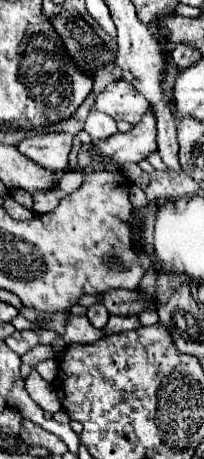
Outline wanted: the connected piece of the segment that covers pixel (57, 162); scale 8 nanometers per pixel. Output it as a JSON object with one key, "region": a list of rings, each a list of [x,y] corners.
{"region":[[[46,132],[32,138],[24,138],[16,144],[20,154],[32,158],[38,166],[44,166],[52,172],[64,170],[68,164],[68,154],[72,148],[72,134],[66,132]]]}

